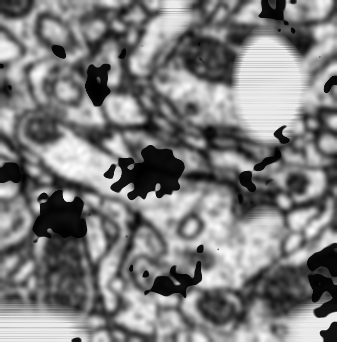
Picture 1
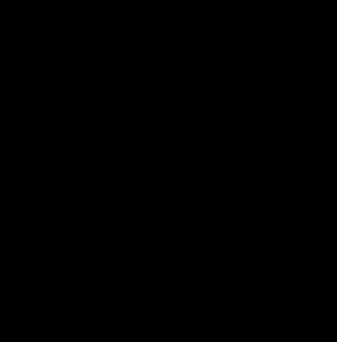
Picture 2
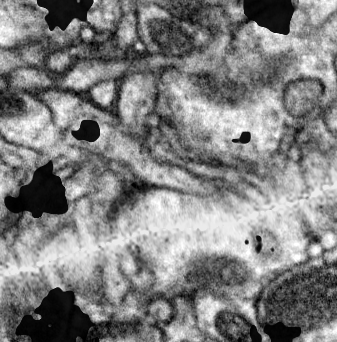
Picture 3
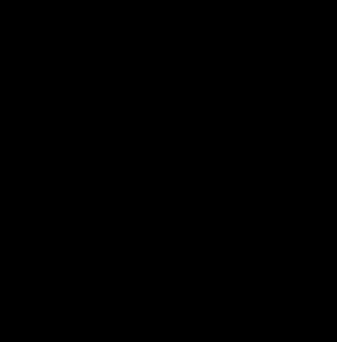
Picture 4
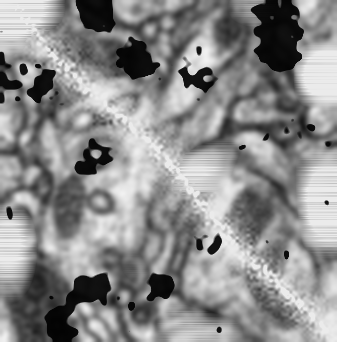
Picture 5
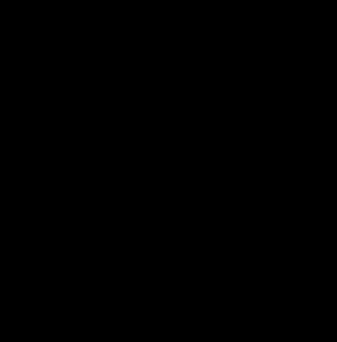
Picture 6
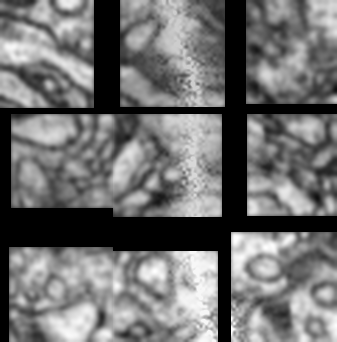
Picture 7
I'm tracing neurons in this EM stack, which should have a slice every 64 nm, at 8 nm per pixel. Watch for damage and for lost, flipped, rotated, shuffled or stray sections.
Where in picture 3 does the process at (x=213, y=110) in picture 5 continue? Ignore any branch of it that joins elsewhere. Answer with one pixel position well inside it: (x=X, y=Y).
(x=66, y=107)

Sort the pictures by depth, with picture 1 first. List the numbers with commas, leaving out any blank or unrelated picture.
1, 5, 3, 7

